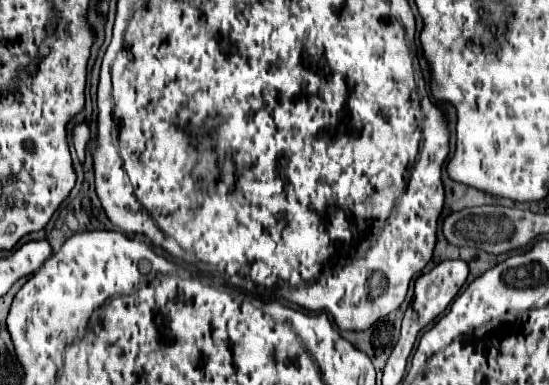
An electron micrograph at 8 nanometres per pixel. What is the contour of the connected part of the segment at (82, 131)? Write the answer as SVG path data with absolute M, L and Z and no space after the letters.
M76 123L72 129L72 143L76 149L76 155L80 161L84 161L84 151L86 151L86 143L90 139L90 129L86 123Z

